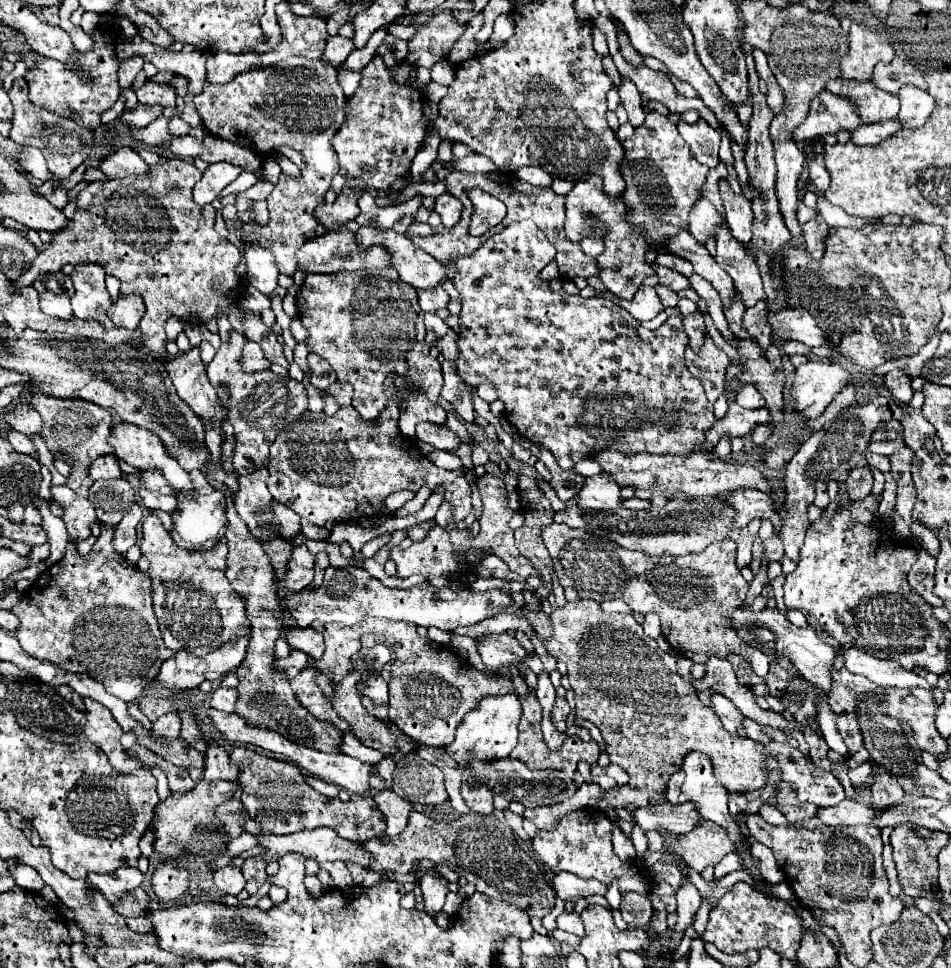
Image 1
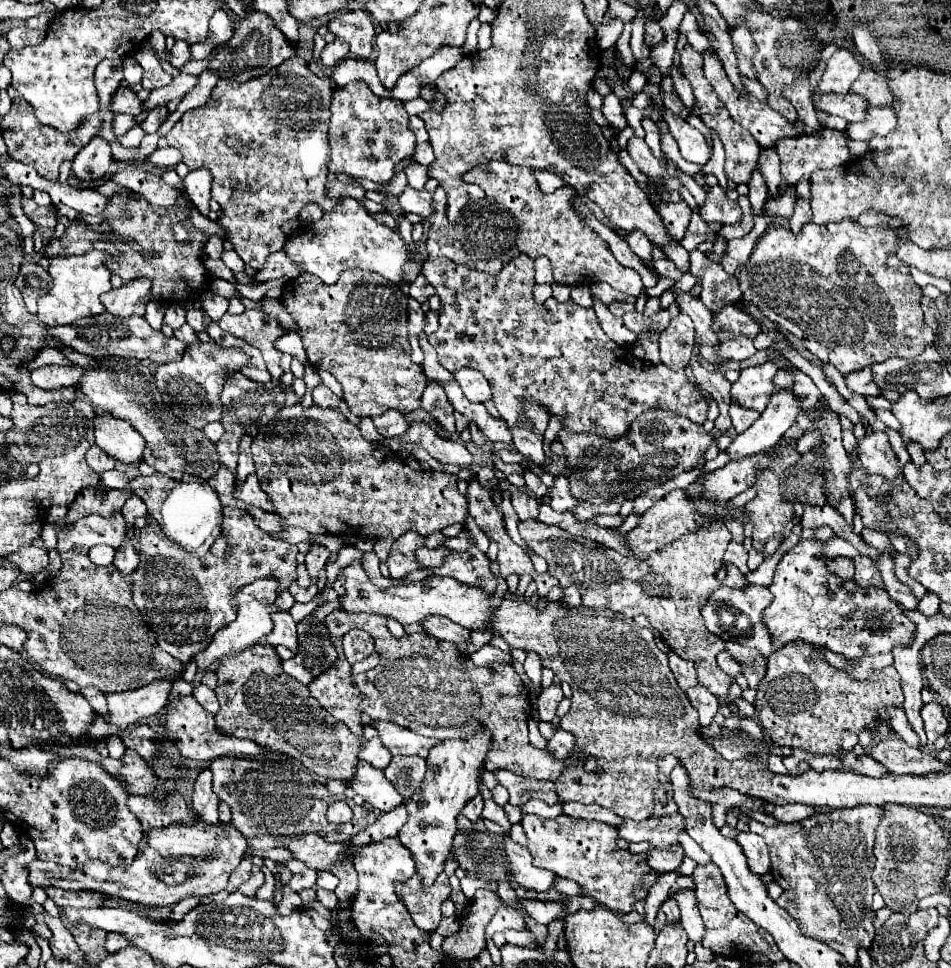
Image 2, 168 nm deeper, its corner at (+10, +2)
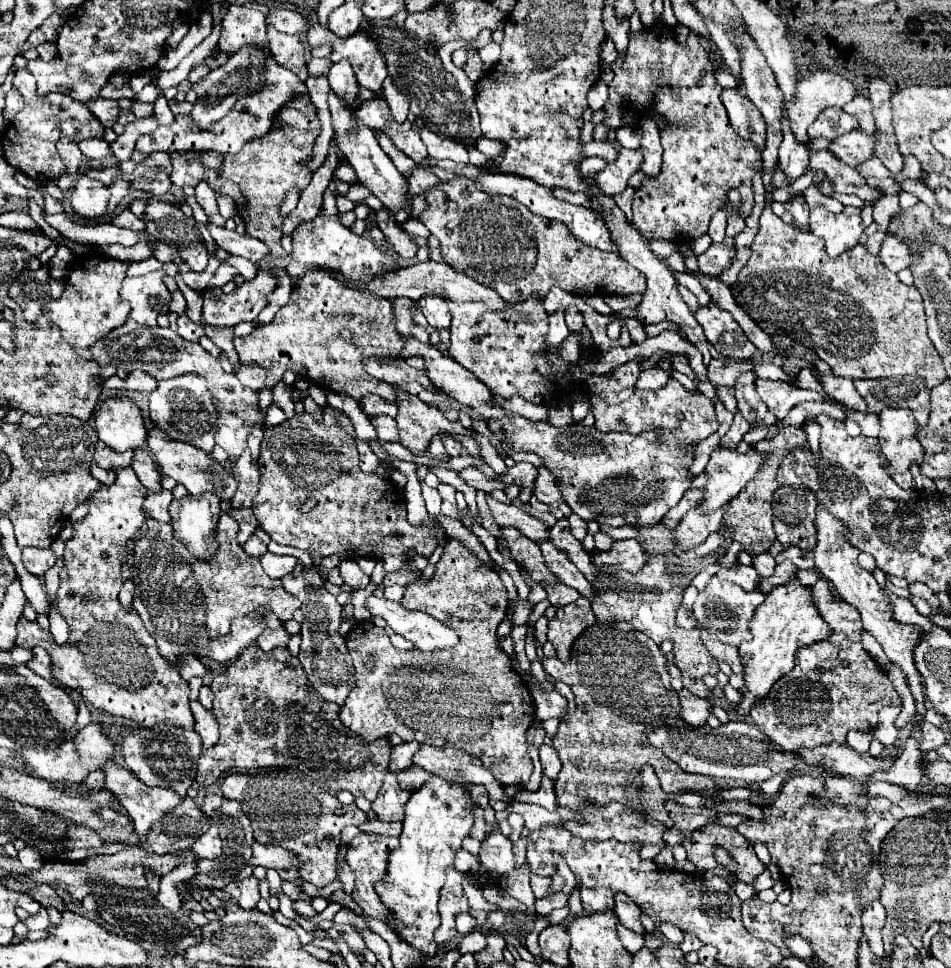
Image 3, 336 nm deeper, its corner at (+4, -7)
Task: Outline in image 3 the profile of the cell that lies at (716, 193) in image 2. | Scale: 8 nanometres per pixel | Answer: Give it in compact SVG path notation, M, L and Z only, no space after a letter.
M726 211L716 213L716 215L712 217L708 235L712 237L714 243L722 243L722 241L724 241L724 235L726 235Z

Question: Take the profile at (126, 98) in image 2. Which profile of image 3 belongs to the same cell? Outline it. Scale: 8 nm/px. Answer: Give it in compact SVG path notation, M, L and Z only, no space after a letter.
M98 97L98 99L94 99L94 101L88 101L86 105L88 105L90 113L92 113L98 121L102 121L104 127L112 127L112 125L118 121L118 117L120 117L118 101Z

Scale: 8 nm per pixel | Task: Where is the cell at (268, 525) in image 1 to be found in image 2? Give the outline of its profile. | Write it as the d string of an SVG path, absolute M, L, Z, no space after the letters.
M242 436L242 440L240 440L240 458L238 458L238 468L236 468L236 488L240 488L246 480L246 476L250 476L254 472L250 444L252 444L252 438Z

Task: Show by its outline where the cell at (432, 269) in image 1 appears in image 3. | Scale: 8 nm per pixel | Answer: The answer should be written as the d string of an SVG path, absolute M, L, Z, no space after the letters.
M322 215L312 221L302 221L292 233L292 243L294 243L294 251L286 267L292 281L298 281L298 277L302 277L304 273L304 265L310 263L340 271L350 283L362 283L362 281L368 283L374 275L384 275L388 271L398 269L396 255L390 255L390 251L380 251L380 247L368 235L354 235L350 229L346 229L340 223L338 215L332 217Z

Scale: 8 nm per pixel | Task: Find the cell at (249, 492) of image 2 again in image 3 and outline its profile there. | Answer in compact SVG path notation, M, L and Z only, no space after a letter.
M244 453L238 457L238 465L230 465L232 469L232 475L238 483L238 487L232 499L230 499L230 505L234 509L242 509L242 507L250 507L252 505L252 499L257 495L258 483L260 479L259 468L250 453Z

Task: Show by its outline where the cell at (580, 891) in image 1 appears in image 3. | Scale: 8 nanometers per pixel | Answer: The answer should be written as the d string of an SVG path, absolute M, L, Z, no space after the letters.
M498 829L490 831L488 837L482 841L480 849L480 863L486 867L486 871L496 873L508 873L514 869L514 851L512 841L504 837Z

